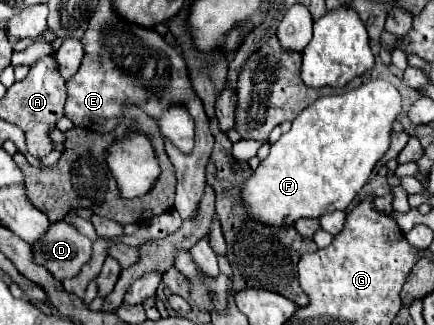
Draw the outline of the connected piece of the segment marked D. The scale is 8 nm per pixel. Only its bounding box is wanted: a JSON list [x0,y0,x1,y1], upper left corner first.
[31,220,93,280]

